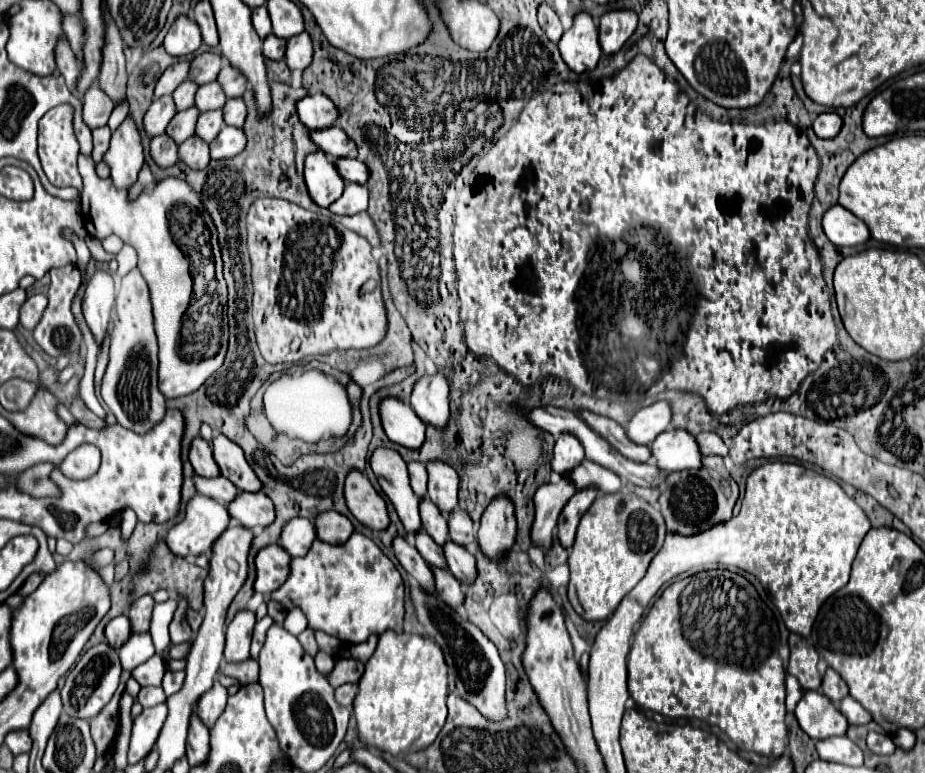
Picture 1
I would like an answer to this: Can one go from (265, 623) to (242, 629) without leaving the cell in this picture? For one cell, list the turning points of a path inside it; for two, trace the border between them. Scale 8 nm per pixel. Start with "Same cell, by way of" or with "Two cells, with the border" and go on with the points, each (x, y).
Two cells, with the border (251, 658), (251, 640), (253, 637), (255, 622), (257, 622), (257, 620)

